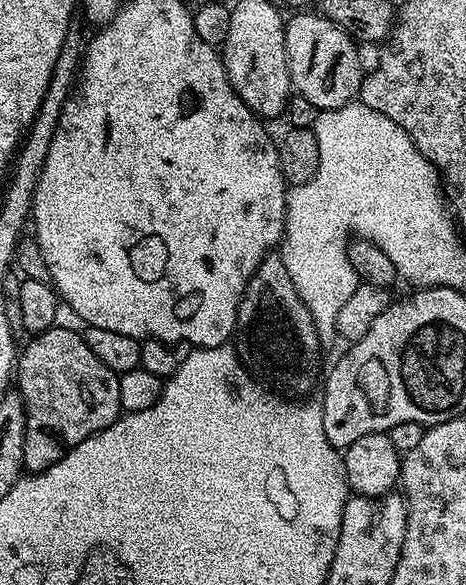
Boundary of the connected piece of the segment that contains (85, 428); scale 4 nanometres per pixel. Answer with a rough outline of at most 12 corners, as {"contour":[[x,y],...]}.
{"contour":[[81,331],[16,360],[22,463],[42,472],[123,415],[119,373]]}

